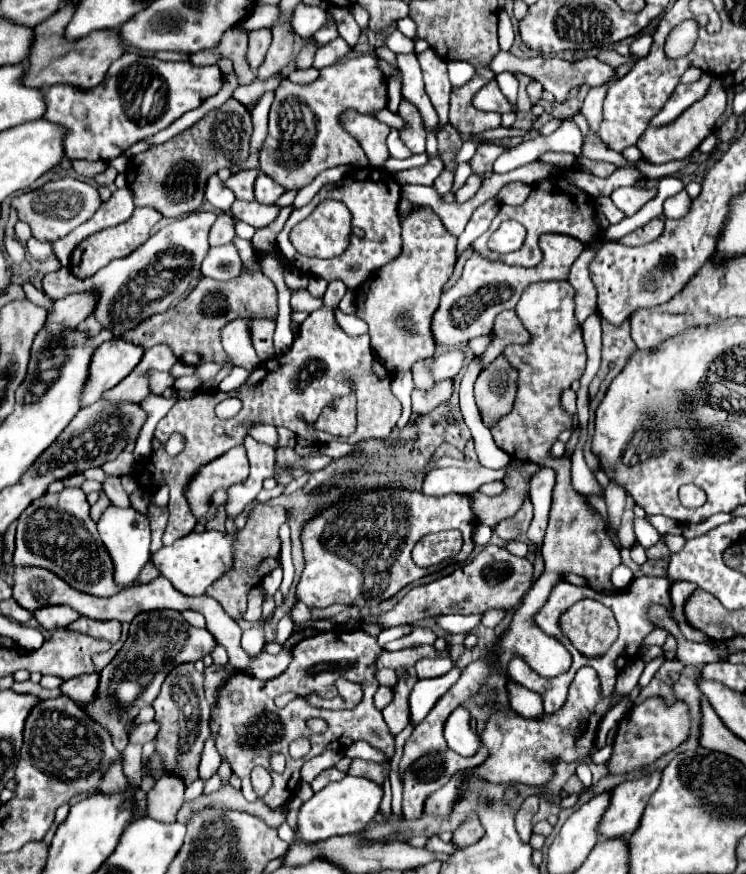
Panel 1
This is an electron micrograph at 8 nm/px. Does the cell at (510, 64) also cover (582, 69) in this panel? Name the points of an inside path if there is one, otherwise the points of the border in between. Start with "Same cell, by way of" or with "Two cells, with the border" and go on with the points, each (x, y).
Same cell, by way of (581, 70)

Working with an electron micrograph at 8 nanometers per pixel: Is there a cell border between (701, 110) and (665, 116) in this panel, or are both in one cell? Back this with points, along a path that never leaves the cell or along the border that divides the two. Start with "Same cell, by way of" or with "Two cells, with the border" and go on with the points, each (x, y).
Two cells, with the border (650, 127), (661, 127), (676, 120), (689, 106), (692, 106), (697, 100), (705, 96), (714, 77)

